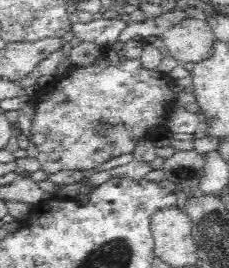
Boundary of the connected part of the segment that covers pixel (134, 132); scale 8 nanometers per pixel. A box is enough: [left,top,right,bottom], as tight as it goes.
[27,42,175,173]

